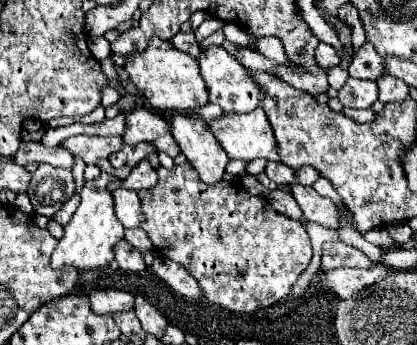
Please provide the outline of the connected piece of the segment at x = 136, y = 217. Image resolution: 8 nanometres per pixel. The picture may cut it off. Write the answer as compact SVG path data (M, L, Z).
M117 187L111 195L115 201L115 215L117 215L119 223L127 229L139 227L145 217L141 213L141 201L135 195L135 191L125 189L125 187Z

